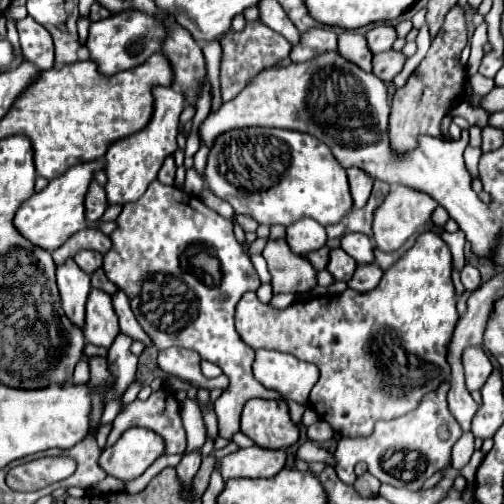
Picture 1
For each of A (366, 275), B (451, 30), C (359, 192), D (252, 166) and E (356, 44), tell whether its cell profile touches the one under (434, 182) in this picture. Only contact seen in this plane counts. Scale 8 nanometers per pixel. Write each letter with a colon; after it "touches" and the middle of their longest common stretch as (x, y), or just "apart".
A: apart
B: touches (417, 138)
C: touches (362, 170)
D: touches (286, 129)
E: touches (353, 63)

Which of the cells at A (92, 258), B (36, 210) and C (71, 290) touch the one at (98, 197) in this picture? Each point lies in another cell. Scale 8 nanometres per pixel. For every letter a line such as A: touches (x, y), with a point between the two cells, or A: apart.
A: apart
B: touches (84, 203)
C: apart

